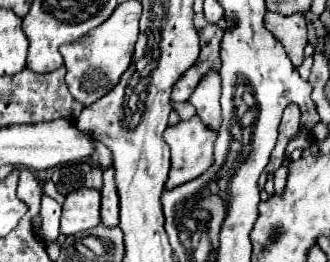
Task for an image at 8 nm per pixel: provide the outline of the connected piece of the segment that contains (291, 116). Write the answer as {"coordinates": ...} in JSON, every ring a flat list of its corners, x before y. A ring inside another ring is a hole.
{"coordinates":[[289,105,289,107,285,109,283,121,281,121,281,125,279,125,279,141,277,141,275,149,273,149,271,161,269,161,269,165,267,165,267,171,269,171,269,173,277,171,277,167,279,167,281,161,283,161,283,153,285,153,287,143,289,143,289,141,297,135,297,131,301,129,299,117,301,117,301,111,299,111,297,105]]}

